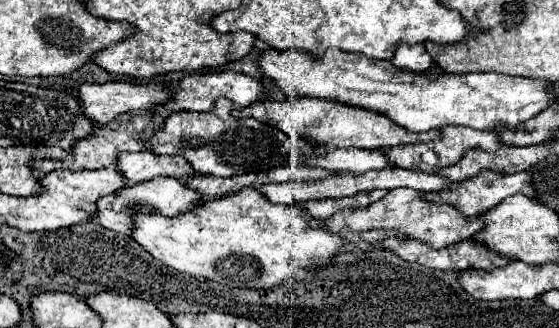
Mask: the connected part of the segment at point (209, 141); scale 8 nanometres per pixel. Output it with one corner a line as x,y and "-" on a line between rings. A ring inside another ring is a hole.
217,98
213,112
173,112
165,118
163,128
159,128
145,142
145,148
153,154
179,154
197,174
213,174
225,178
245,172
265,172
273,166
285,164
293,150
289,136
253,118
233,118
233,108
233,102

